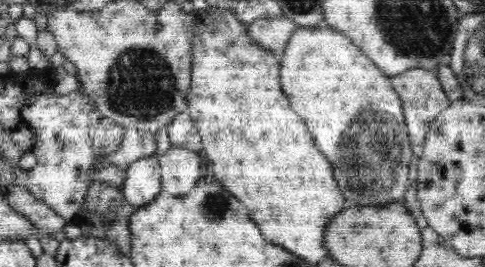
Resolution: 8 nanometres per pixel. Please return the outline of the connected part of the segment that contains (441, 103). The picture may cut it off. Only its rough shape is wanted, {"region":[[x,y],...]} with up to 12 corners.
{"region":[[431,69],[394,76],[411,151],[451,102]]}

